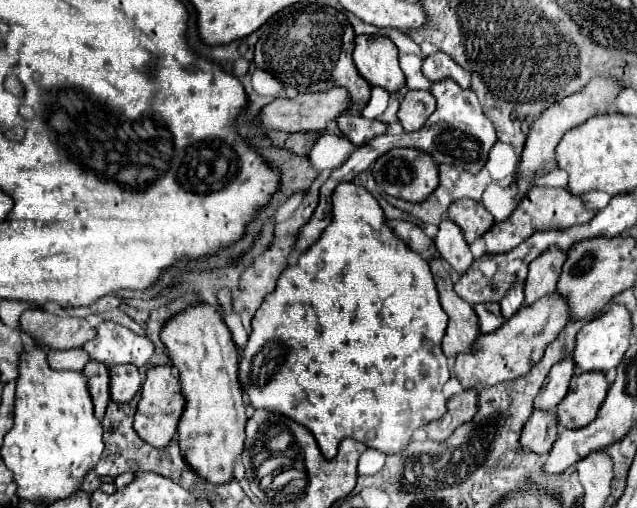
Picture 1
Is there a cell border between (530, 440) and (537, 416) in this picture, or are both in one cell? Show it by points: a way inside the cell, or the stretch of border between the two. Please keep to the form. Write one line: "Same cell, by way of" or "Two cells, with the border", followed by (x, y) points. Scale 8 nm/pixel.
Same cell, by way of (531, 428)

